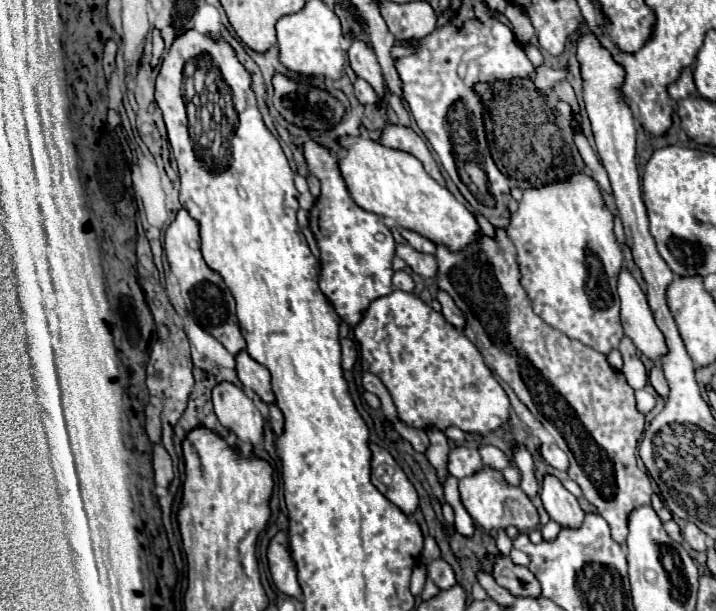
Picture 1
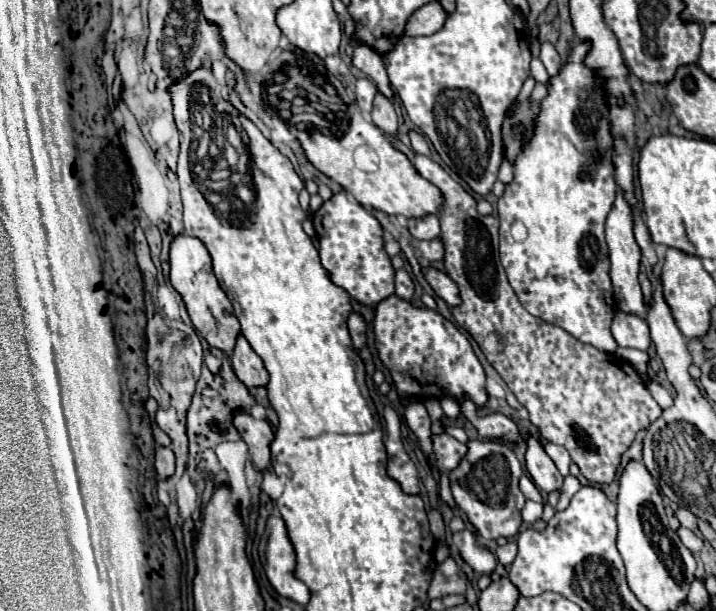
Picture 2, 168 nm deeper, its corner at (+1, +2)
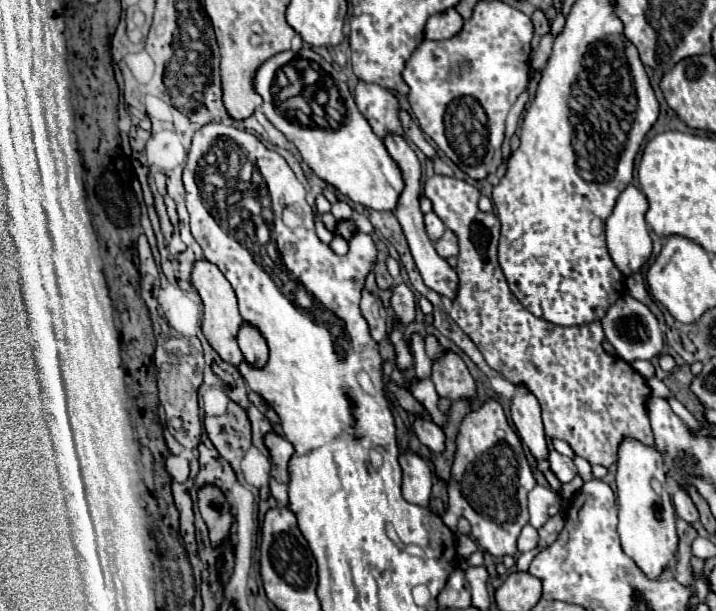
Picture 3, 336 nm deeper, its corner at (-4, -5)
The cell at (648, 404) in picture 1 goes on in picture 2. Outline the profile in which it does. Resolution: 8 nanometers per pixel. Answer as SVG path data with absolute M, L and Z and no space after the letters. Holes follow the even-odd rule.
M647 381L647 389L649 389L649 393L653 395L653 399L655 399L661 407L671 407L671 405L673 405L673 397L671 397L671 393L669 393L663 385L659 385L659 383L655 383L655 381Z

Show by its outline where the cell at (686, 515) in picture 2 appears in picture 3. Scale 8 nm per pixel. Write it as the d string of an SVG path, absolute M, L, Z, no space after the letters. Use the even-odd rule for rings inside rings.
M678 490L678 492L674 492L672 502L674 502L676 514L678 514L682 520L686 520L688 524L698 522L698 510L696 510L696 506L692 504L692 500L690 500L690 496L688 496L686 490Z

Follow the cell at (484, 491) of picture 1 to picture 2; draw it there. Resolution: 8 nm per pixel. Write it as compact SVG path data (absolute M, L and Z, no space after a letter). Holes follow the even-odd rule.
M475 439L467 443L467 449L469 451L463 461L449 473L457 507L467 515L469 523L483 539L513 539L519 533L519 511L525 505L525 497L519 491L519 477L523 475L523 469L513 447L499 439Z

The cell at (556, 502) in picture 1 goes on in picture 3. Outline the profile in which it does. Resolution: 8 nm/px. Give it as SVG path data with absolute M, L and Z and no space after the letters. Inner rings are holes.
M516 386L514 398L512 398L512 420L516 426L516 432L522 440L522 444L530 450L530 454L536 460L536 468L542 472L546 482L554 492L562 488L560 480L554 476L548 464L548 444L546 444L546 434L542 428L542 418L540 418L540 404L538 400L526 390Z

